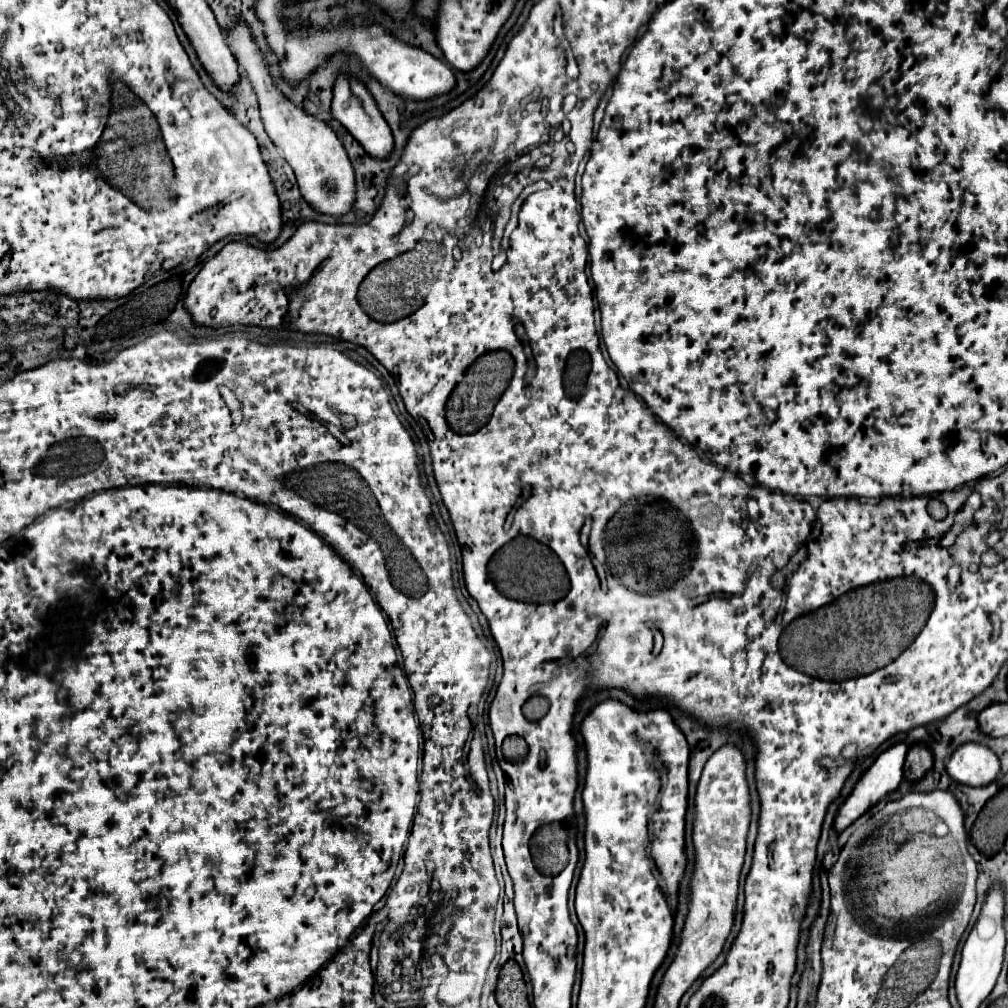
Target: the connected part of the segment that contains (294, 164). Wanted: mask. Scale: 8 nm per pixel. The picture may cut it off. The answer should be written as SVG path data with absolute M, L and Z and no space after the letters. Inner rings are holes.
M244 23L234 25L230 29L230 33L226 35L226 39L236 55L240 69L248 75L248 79L252 81L252 85L256 89L264 129L266 129L268 137L272 139L272 143L278 149L282 149L284 159L294 169L300 193L304 195L306 203L314 211L324 213L324 215L334 215L334 217L346 215L356 201L356 177L354 177L350 159L348 159L342 143L338 141L336 133L330 129L330 125L318 121L316 117L308 115L300 107L292 105L292 101L288 101L276 89L276 85L268 73L268 67L264 65L262 53L258 49L258 45L252 41L250 29ZM330 183L334 183L334 189L330 187Z

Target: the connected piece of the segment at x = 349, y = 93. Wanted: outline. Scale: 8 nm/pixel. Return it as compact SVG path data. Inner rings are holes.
M338 77L336 79L336 87L334 87L334 101L332 101L332 117L338 119L352 135L354 139L366 149L366 153L370 157L376 159L388 159L388 155L394 149L394 137L392 131L386 123L386 119L382 117L382 113L376 107L376 101L372 99L372 95L368 93L368 89L356 81L356 79L348 79L348 77Z

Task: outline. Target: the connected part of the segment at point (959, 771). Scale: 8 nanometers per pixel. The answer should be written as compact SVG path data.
M970 741L952 753L946 769L954 781L970 787L982 787L998 777L1000 761L990 747Z

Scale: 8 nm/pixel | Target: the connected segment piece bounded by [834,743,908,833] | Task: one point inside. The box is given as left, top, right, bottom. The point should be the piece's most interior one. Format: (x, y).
(884, 775)

